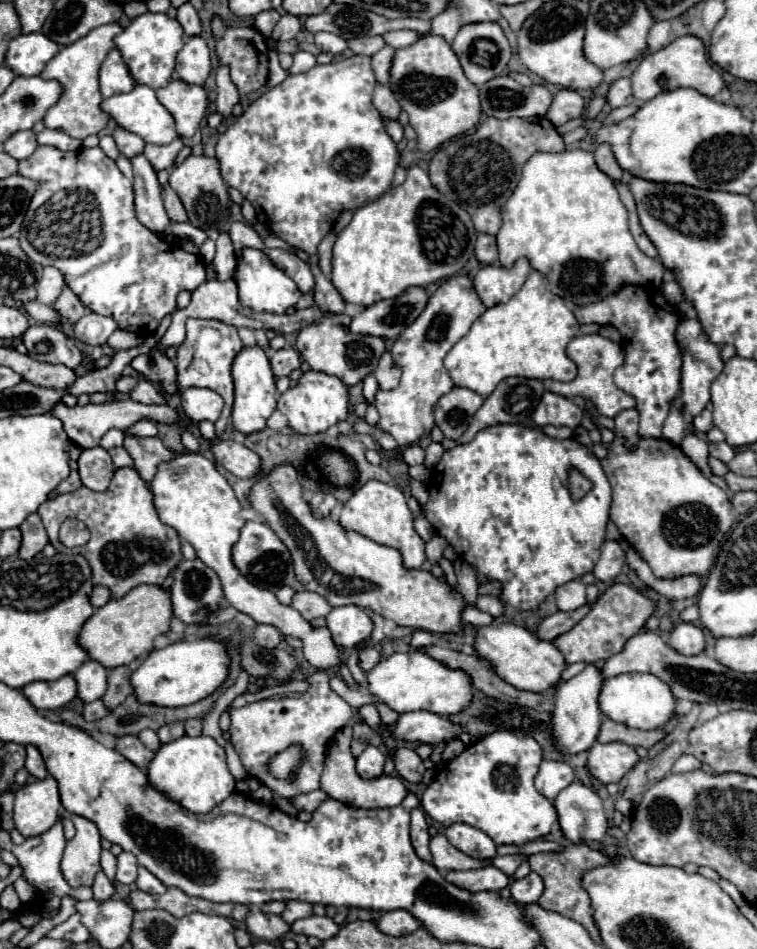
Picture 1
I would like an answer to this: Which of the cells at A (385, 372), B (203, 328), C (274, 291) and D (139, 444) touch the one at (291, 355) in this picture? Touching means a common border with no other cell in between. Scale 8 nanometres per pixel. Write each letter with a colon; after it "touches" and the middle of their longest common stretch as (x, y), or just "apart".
A: apart
B: apart
C: apart
D: apart

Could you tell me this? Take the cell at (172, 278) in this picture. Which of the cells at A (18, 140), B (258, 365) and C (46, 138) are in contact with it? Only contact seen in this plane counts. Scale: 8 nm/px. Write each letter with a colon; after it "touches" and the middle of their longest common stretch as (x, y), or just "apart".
A: touches (30, 155)
B: apart
C: touches (59, 149)

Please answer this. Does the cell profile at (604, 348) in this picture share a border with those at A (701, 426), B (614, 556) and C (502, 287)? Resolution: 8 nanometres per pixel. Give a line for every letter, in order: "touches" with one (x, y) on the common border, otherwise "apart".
A: apart
B: apart
C: apart

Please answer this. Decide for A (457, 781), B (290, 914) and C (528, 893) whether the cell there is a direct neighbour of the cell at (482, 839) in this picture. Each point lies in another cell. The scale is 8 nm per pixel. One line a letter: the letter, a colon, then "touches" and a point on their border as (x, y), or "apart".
A: touches (475, 827)
B: apart
C: apart

